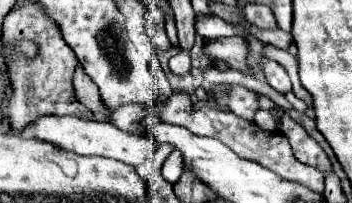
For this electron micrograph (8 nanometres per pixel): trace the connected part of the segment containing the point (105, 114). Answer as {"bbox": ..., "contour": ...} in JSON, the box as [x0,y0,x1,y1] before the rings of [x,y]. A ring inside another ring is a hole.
{"bbox":[73,63,109,122],"contour":[[[80,63],[73,75],[73,85],[76,98],[95,114],[94,119],[100,122],[108,122],[109,112],[101,103],[98,87],[86,75]]]}

